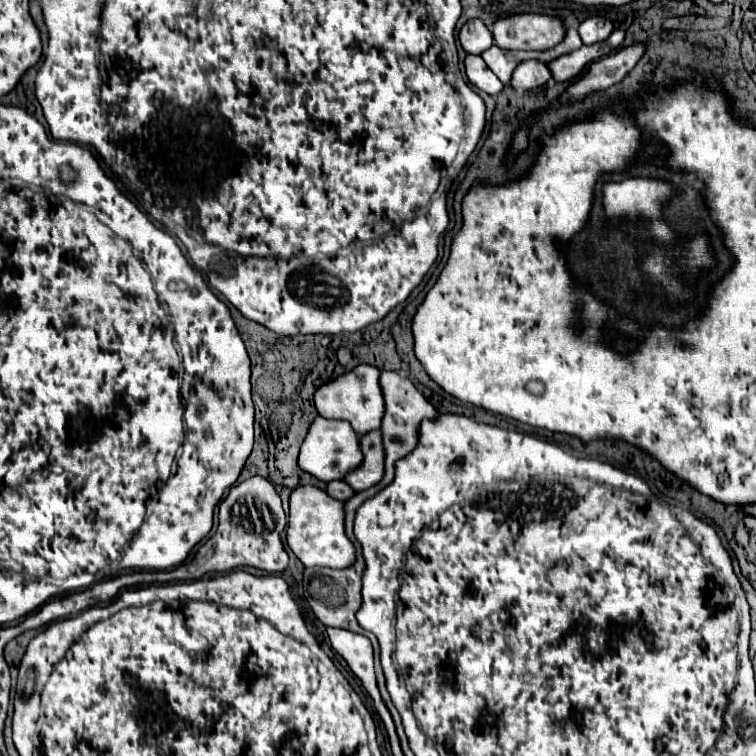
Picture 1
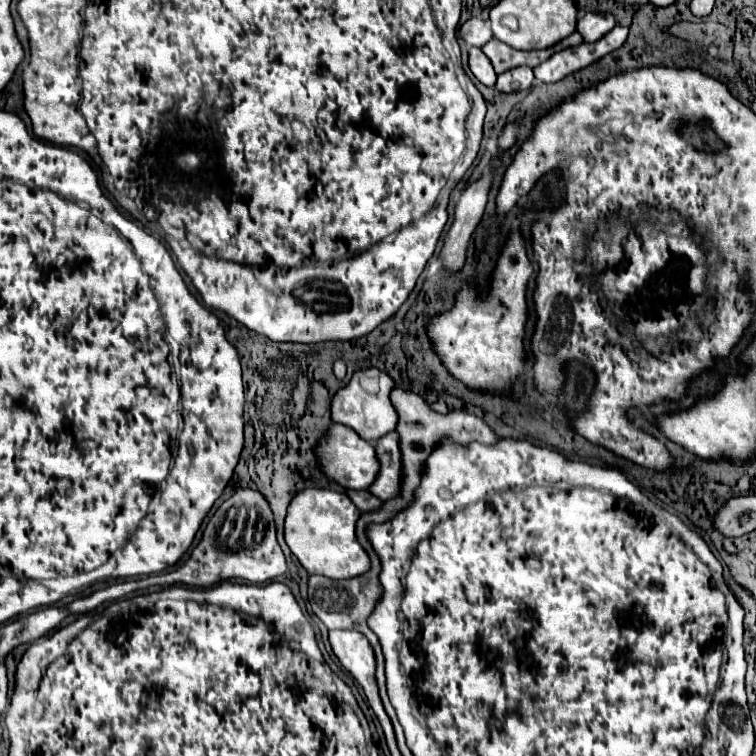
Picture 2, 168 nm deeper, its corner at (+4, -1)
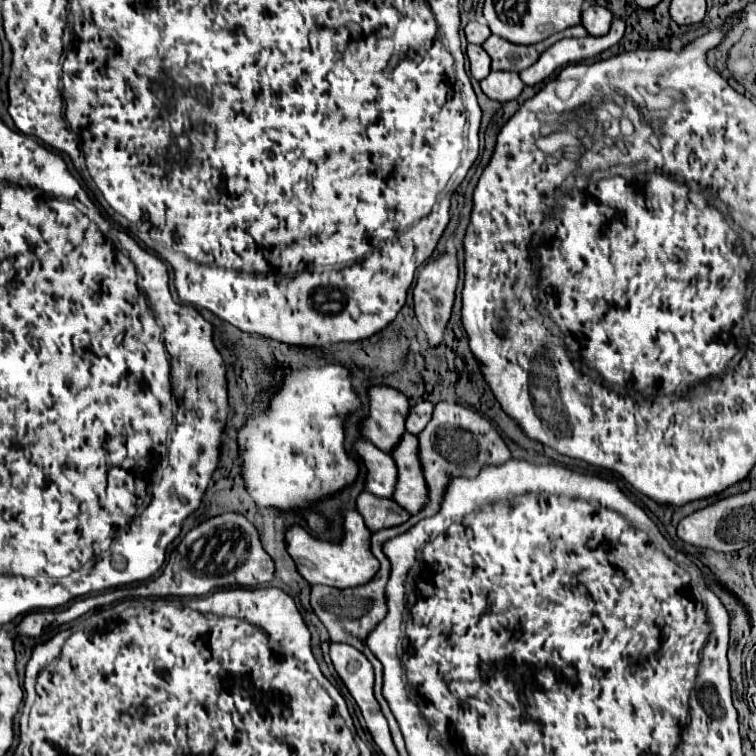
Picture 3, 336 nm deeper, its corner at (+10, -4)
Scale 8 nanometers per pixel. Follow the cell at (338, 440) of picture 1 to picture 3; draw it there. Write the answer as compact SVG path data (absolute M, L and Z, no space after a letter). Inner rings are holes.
M364 439L354 441L354 451L366 467L366 491L378 497L390 497L392 485L396 485L396 465L392 465L392 457Z

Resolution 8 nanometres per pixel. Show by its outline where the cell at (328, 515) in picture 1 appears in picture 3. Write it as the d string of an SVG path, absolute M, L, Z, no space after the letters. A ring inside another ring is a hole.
M346 509L342 511L344 523L342 523L342 539L340 541L326 541L316 535L312 535L306 527L302 525L290 525L286 531L286 547L290 557L296 563L298 573L310 583L324 583L330 587L358 587L368 583L374 575L380 563L376 557L370 553L370 531L364 525L362 515L356 509Z

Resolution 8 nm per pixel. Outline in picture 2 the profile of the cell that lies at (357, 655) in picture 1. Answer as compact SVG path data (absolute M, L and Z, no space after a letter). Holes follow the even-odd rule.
M332 630L330 632L330 644L332 652L340 660L340 664L358 680L358 684L364 688L364 694L368 698L370 708L378 716L384 734L394 734L392 722L382 706L382 700L378 696L376 686L376 658L370 642L364 634L358 634L356 630Z

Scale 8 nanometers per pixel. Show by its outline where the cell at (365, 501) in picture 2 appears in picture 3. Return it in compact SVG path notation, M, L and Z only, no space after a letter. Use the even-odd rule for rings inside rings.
M366 491L358 495L356 509L364 517L366 527L372 533L378 529L384 529L384 527L400 525L400 523L408 521L408 517L410 517L410 513L400 509L400 505L396 505L392 499L376 497L376 495L366 493Z

